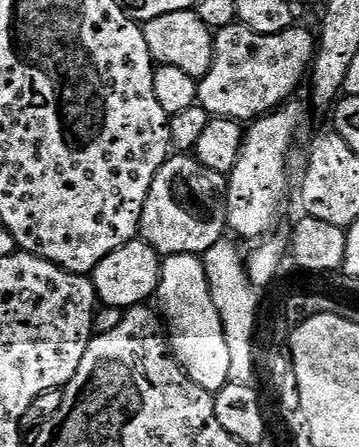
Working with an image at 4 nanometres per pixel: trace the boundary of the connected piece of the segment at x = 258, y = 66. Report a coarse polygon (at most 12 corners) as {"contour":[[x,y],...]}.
{"contour":[[303,24],[214,34],[198,82],[209,116],[248,124],[306,78],[317,35]]}

